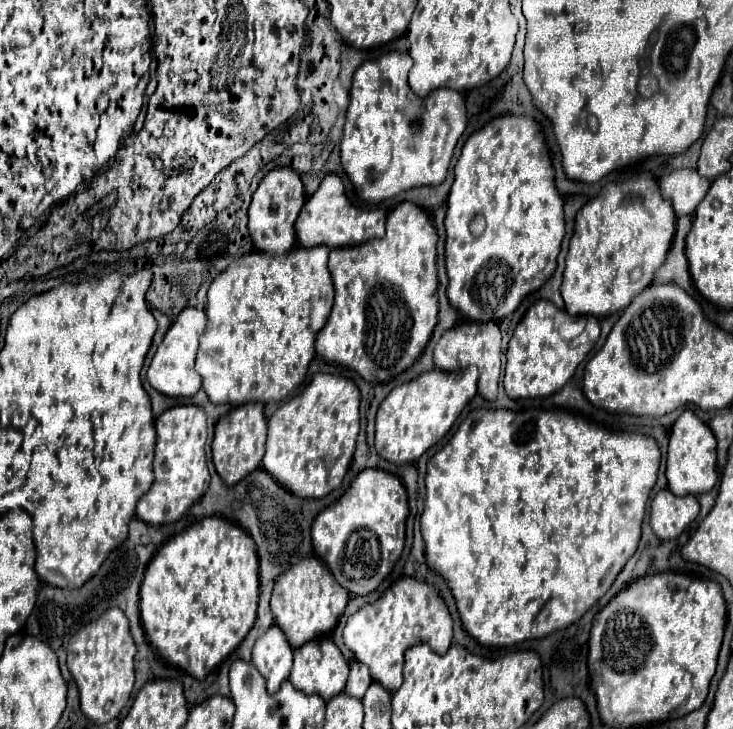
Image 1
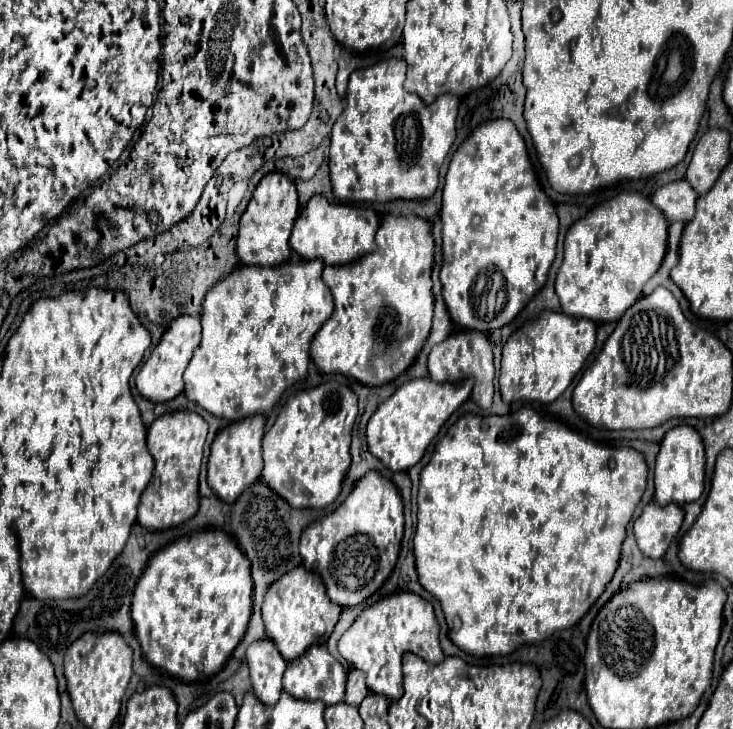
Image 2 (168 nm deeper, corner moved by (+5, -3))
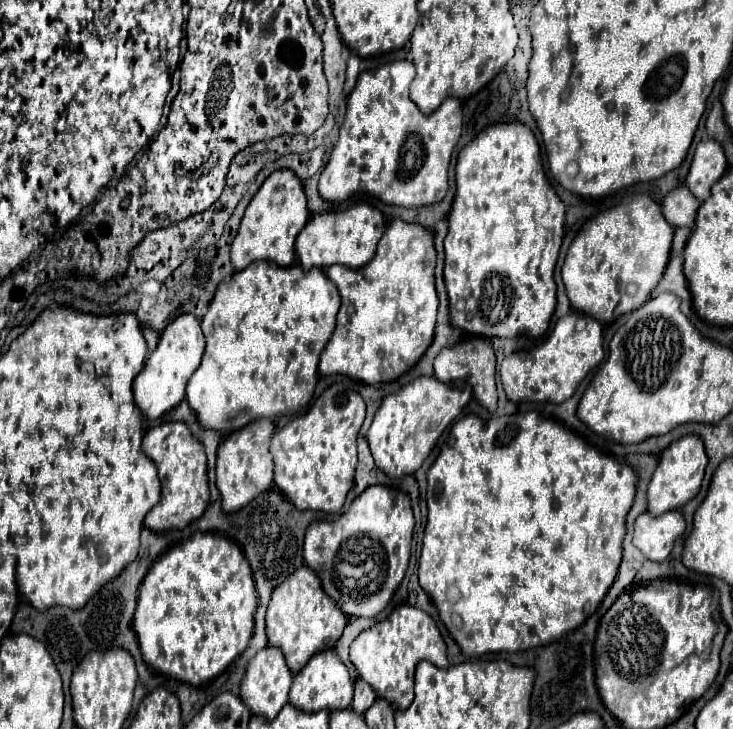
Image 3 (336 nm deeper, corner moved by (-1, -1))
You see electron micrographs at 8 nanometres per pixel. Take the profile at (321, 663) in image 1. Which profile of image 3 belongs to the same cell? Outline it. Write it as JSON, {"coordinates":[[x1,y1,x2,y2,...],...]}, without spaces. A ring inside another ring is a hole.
{"coordinates":[[322,650,310,658,310,662,300,670,298,676,292,680,290,688,290,704,304,712,318,712,318,710,344,710,352,702,354,682,338,658,334,650]]}

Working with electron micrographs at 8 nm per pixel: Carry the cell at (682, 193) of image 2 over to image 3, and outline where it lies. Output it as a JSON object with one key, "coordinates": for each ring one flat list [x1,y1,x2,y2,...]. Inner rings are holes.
{"coordinates":[[686,186,674,188,662,202,662,214,668,220,670,226,694,226,696,212,700,208,700,202,686,190]]}

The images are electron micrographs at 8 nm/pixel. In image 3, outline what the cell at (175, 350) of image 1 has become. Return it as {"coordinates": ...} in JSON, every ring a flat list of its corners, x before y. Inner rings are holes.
{"coordinates":[[182,314,174,322,170,322,158,340,156,350,146,360,142,372,134,378,134,404,144,414,144,420,158,420,168,410,176,408,184,400,184,388,188,378,200,366,204,354,204,334,200,328,200,320,192,314]]}

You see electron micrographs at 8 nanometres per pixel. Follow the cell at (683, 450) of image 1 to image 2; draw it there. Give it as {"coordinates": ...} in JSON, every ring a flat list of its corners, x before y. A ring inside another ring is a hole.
{"coordinates":[[680,424,672,428,670,432,666,432,664,440,660,442,660,454,656,458,654,500,660,506,670,504,670,502,678,502,682,506,682,504,698,500,704,492,704,466,706,466,704,442,700,440,700,434,692,426]]}

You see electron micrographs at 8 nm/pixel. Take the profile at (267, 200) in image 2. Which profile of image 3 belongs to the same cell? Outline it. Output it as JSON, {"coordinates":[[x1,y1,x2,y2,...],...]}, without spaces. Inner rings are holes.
{"coordinates":[[290,170,272,172,254,194,242,216,238,232,232,240,232,266,236,270,244,270,254,260,272,260,278,262,278,266,290,266,294,262,294,240,308,220,310,212,306,208,302,182]]}

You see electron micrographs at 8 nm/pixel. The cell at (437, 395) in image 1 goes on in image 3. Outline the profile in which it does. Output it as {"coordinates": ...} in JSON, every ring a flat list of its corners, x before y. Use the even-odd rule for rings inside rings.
{"coordinates":[[420,376,414,382,406,384,400,392,386,396,366,436,374,464,390,478,404,478,408,474,414,474,428,458,446,426,468,404,470,396,472,388,468,384,444,384,430,376]]}

